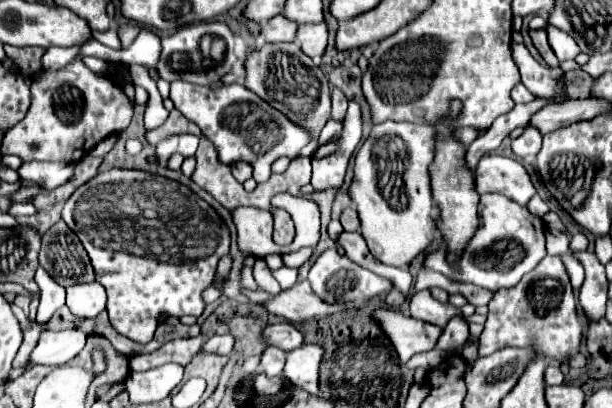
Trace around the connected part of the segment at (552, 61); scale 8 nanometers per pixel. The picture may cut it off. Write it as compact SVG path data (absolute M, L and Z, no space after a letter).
M545 28L531 30L529 34L531 34L531 40L533 40L535 48L537 48L537 50L539 50L539 54L543 56L543 60L545 60L545 62L547 62L551 68L557 68L557 66L559 66L559 60L557 60L557 56L553 54L553 50L549 48L549 42L547 42L547 32L545 32Z

